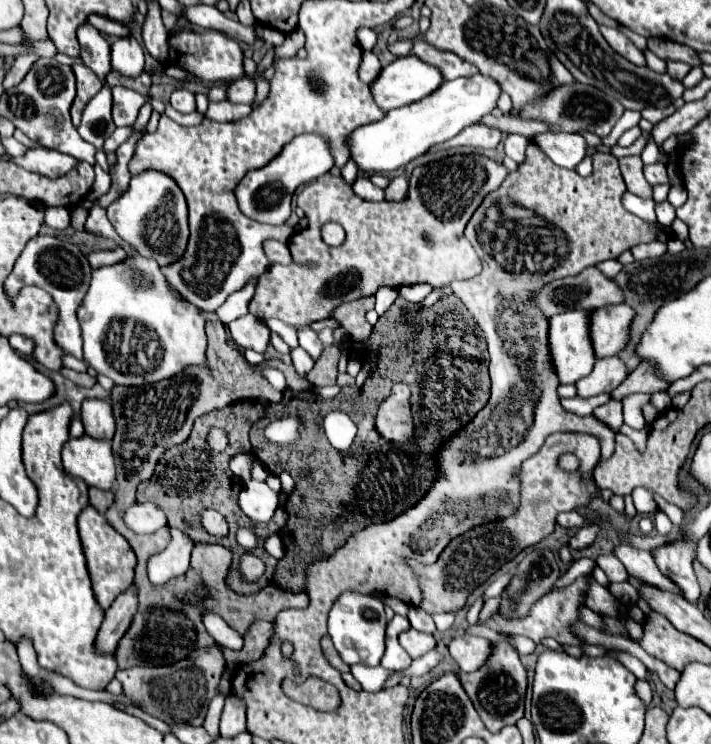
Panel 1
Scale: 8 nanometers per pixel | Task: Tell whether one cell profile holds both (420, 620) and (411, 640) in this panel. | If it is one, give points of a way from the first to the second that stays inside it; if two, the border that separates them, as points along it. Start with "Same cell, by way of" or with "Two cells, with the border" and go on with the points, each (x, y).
Two cells, with the border (412, 629), (418, 630), (419, 632), (437, 634)

